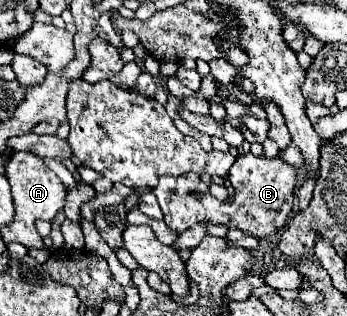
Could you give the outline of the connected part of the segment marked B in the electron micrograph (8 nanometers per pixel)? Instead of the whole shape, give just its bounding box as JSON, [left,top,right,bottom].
[154,154,296,240]

